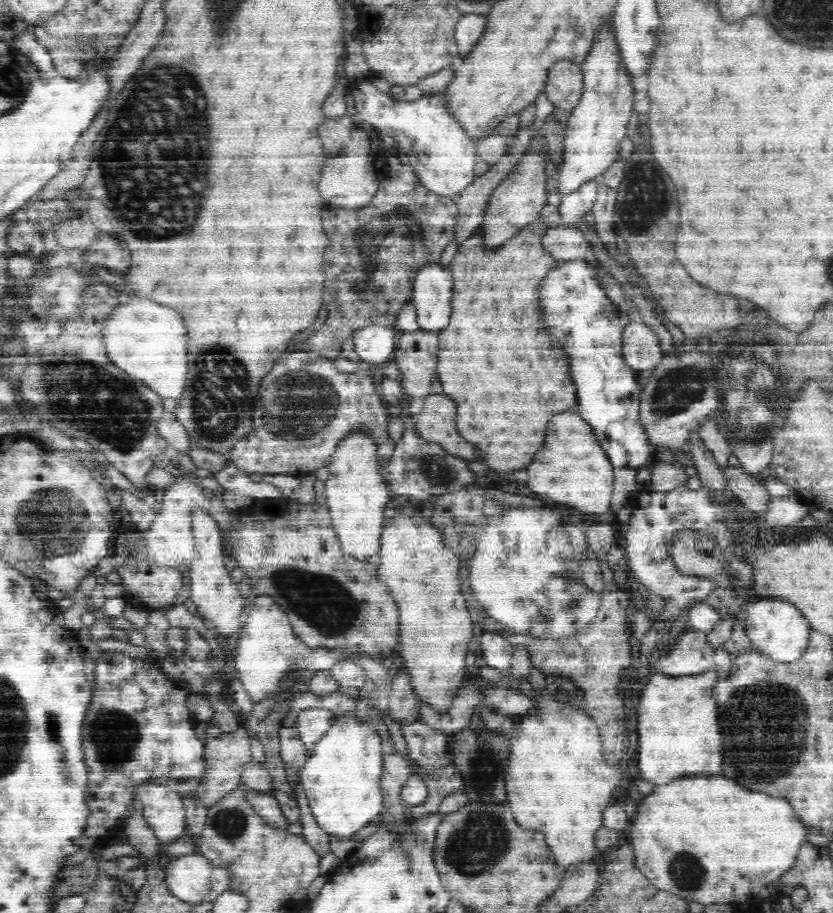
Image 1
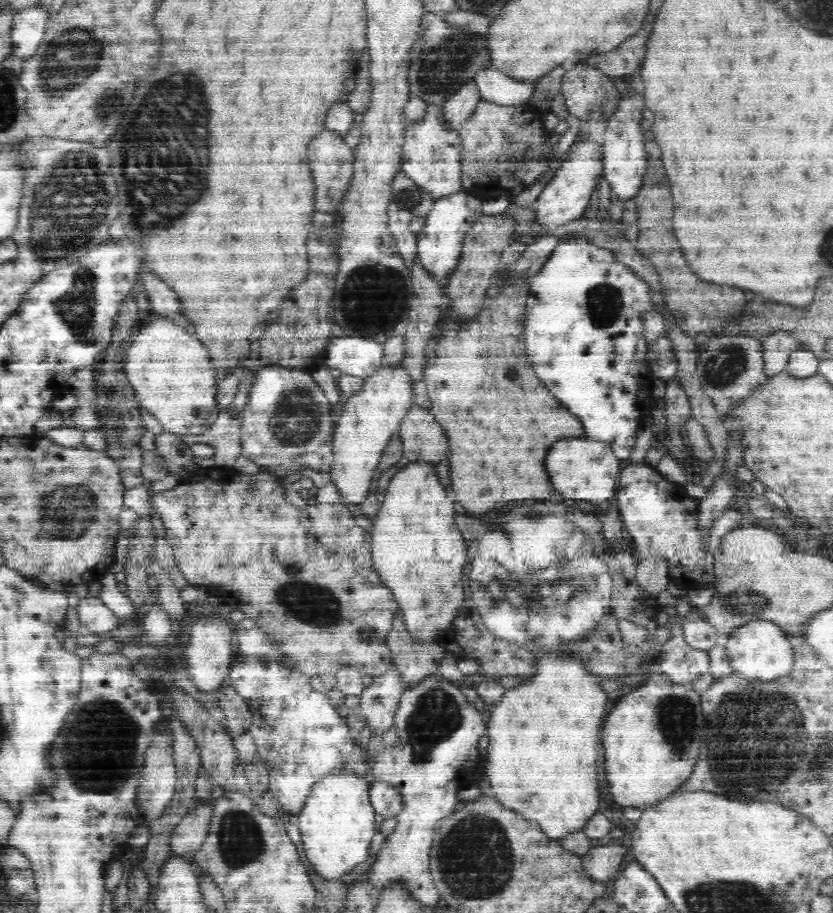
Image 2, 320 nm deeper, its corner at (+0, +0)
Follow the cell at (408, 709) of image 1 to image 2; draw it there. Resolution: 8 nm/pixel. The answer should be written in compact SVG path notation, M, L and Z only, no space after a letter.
M397 616L387 636L393 668L400 675L404 690L417 687L426 677L438 673L444 648L438 645L424 647L410 637L404 621Z

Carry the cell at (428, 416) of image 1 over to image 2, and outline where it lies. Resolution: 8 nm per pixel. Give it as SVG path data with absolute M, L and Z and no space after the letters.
M413 404L406 416L402 418L399 426L399 433L404 442L403 457L404 462L410 463L431 463L434 466L450 456L450 444L448 436L442 424L439 423L435 414L428 408L422 408Z

